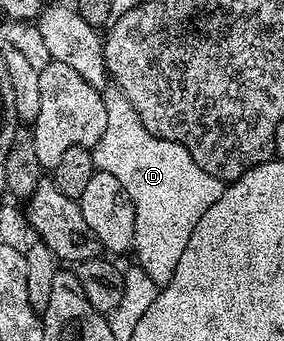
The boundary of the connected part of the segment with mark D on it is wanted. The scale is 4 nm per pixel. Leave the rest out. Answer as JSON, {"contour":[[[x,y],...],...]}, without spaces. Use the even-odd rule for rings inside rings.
{"contour":[[[105,86],[102,98],[106,105],[106,129],[102,129],[102,137],[90,148],[92,160],[97,171],[110,173],[118,180],[134,205],[135,262],[150,281],[166,284],[174,277],[174,269],[178,269],[178,260],[186,250],[190,233],[194,233],[194,225],[222,197],[225,180],[210,177],[182,145],[150,133],[120,87]]]}

